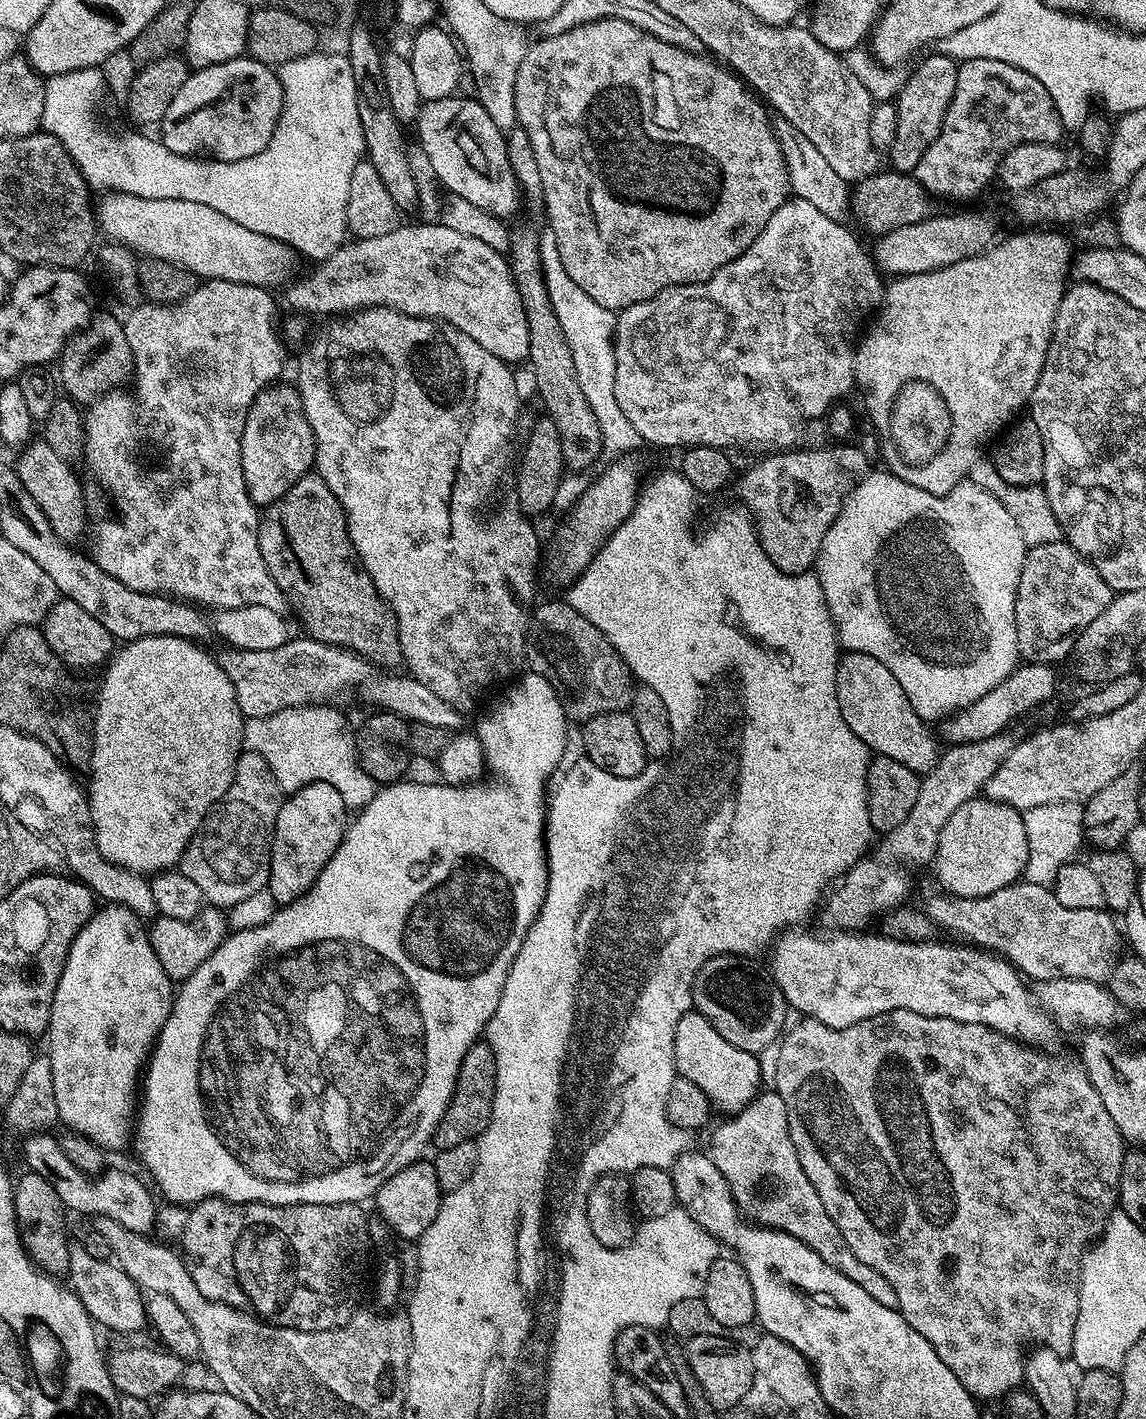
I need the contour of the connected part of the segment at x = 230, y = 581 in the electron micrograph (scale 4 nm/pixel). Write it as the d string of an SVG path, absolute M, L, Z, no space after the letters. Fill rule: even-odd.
M204 280L196 290L185 300L176 304L141 303L123 321L126 339L133 351L134 385L136 396L131 396L128 390L108 392L87 405L83 413L84 447L82 464L88 467L94 483L100 487L104 500L91 501L90 504L90 534L92 532L92 552L90 558L106 574L118 578L130 590L139 592L158 592L165 596L175 596L208 610L221 608L237 608L238 606L266 606L266 610L284 614L289 611L288 600L282 594L278 582L270 574L266 562L262 558L262 550L258 546L261 513L257 504L252 501L246 490L246 478L242 478L242 454L240 453L240 439L242 430L246 426L248 408L254 398L263 392L269 384L281 379L280 371L284 368L285 341L282 339L281 329L278 327L275 312L276 304L272 301L273 293L267 288L255 288L242 282L226 282L225 280ZM147 444L157 444L162 451L168 452L168 468L147 468L139 464L146 452Z

